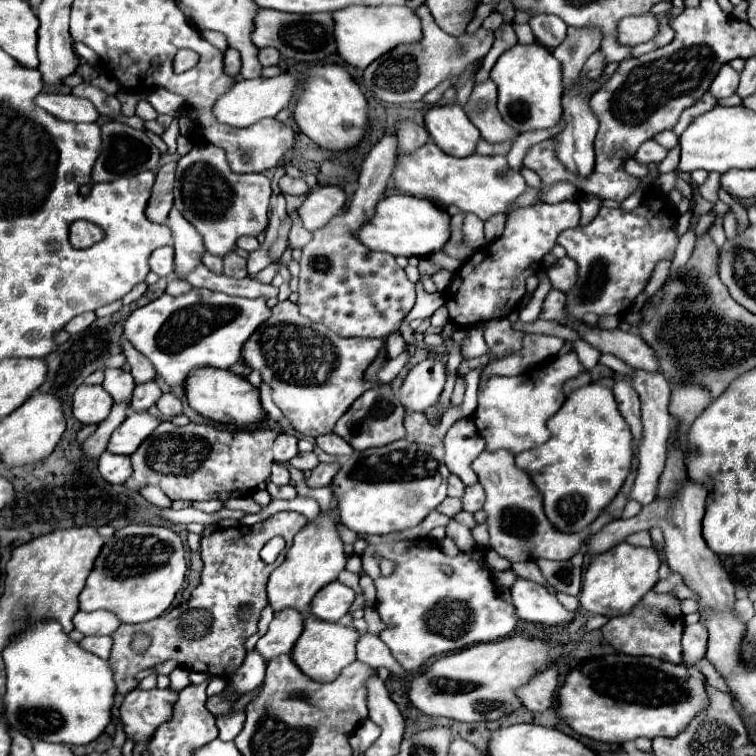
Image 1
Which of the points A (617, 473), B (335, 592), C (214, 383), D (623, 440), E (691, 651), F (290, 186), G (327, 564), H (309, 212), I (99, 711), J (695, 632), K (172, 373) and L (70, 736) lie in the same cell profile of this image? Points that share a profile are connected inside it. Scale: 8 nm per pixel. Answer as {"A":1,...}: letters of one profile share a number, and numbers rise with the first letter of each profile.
{"A":1,"B":2,"C":3,"D":1,"E":4,"F":5,"G":6,"H":7,"I":8,"J":4,"K":9,"L":8}

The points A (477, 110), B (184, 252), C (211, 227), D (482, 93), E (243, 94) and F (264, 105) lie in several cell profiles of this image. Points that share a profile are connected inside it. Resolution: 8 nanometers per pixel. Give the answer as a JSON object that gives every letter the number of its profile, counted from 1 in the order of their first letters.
{"A":1,"B":2,"C":3,"D":1,"E":4,"F":4}

